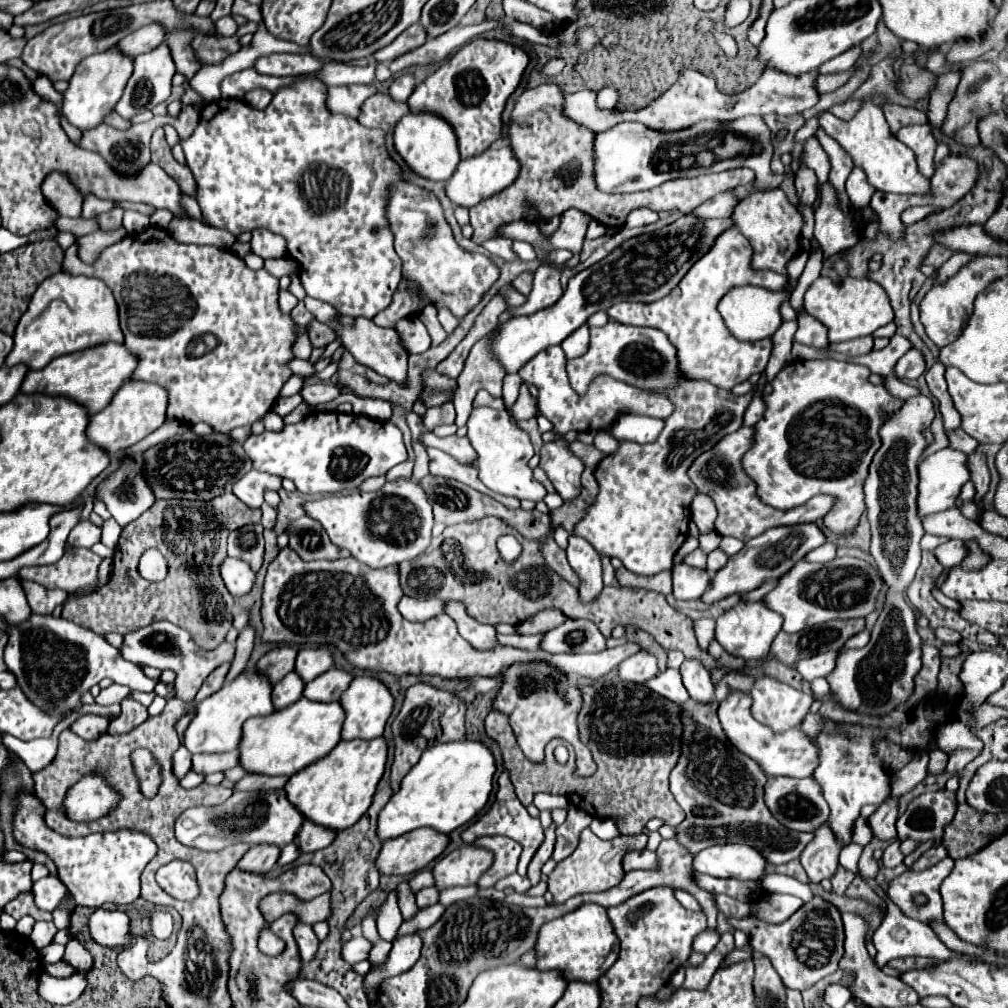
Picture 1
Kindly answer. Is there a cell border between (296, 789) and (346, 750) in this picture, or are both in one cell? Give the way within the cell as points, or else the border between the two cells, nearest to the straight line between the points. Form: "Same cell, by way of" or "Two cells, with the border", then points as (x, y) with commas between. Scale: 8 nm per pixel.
Same cell, by way of (308, 785)

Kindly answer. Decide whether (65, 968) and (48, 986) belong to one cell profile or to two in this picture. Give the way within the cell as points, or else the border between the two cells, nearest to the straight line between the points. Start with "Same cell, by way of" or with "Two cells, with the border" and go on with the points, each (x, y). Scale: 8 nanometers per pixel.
Two cells, with the border (41, 971), (47, 972), (49, 973), (49, 975), (53, 975), (53, 977), (67, 978), (70, 977), (76, 970)

